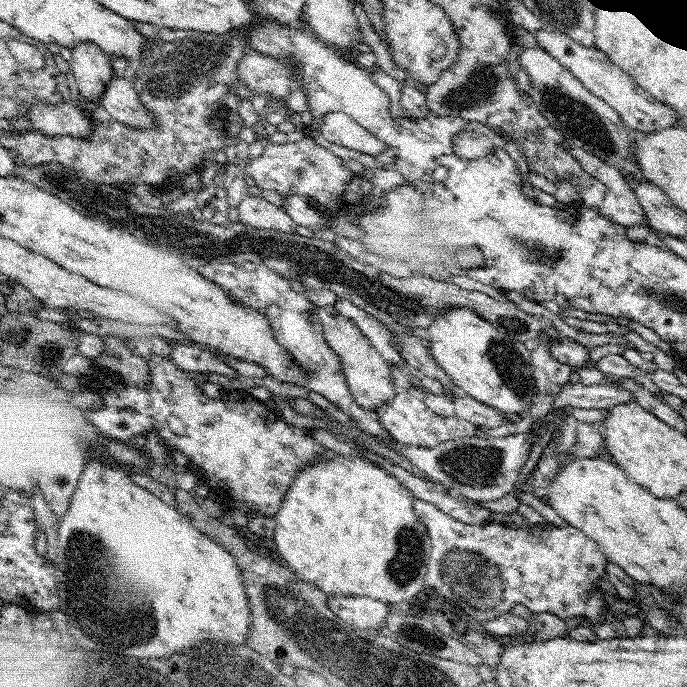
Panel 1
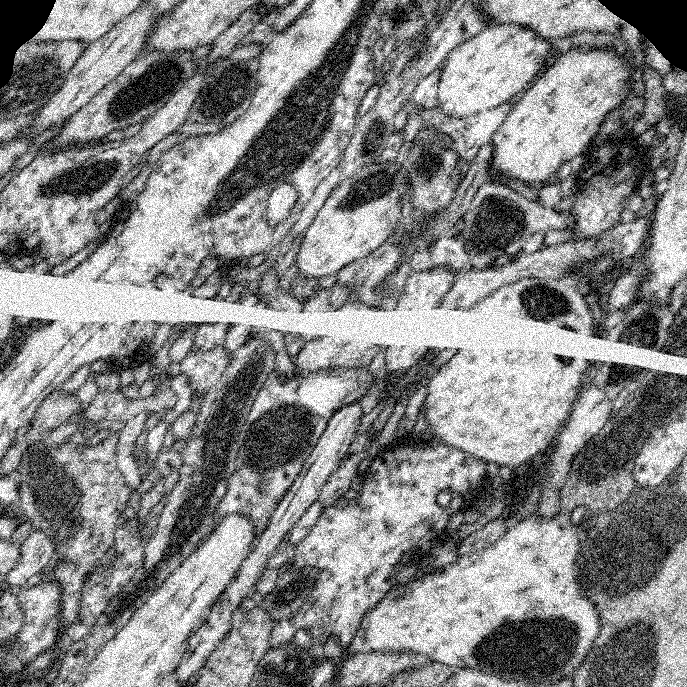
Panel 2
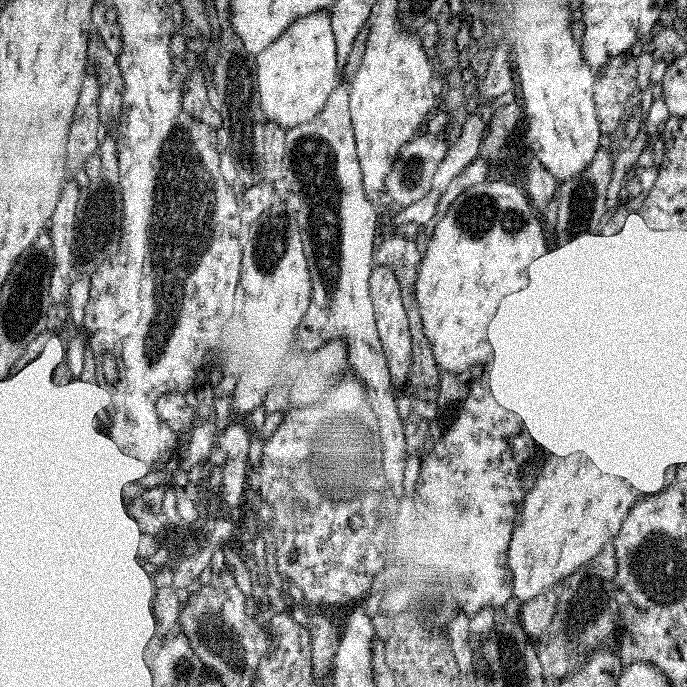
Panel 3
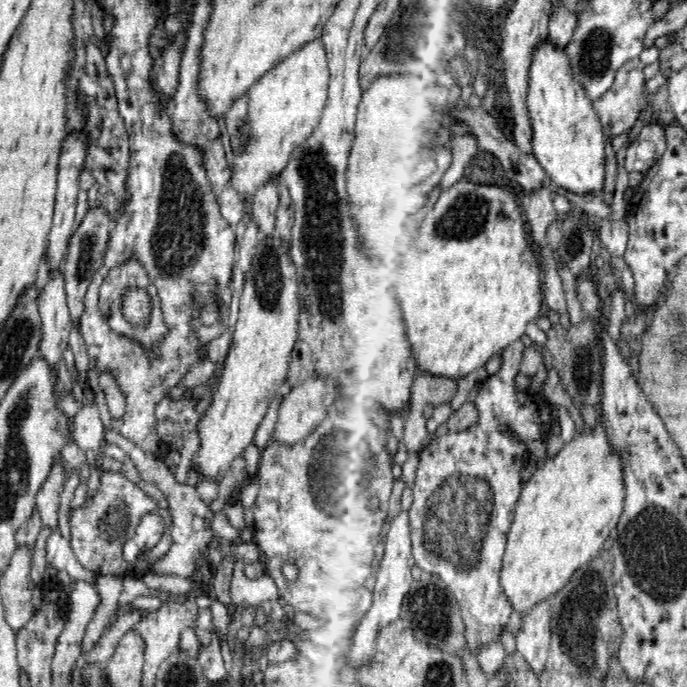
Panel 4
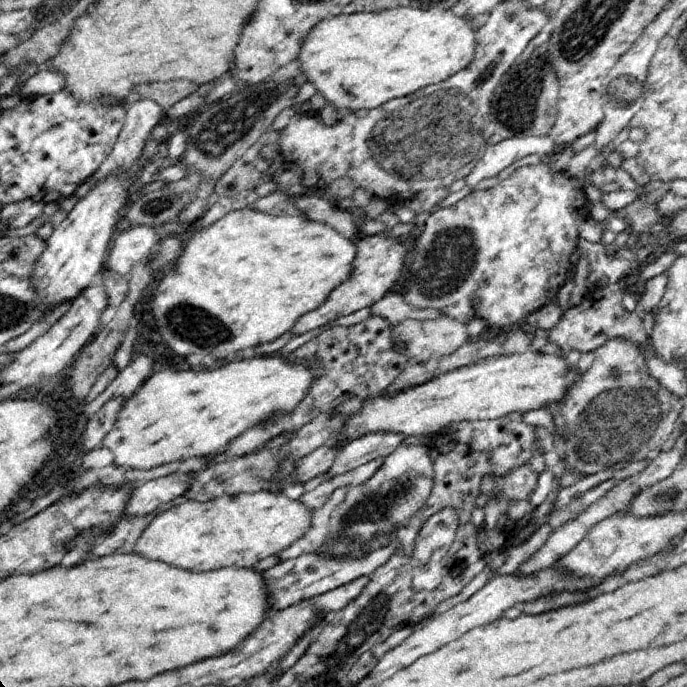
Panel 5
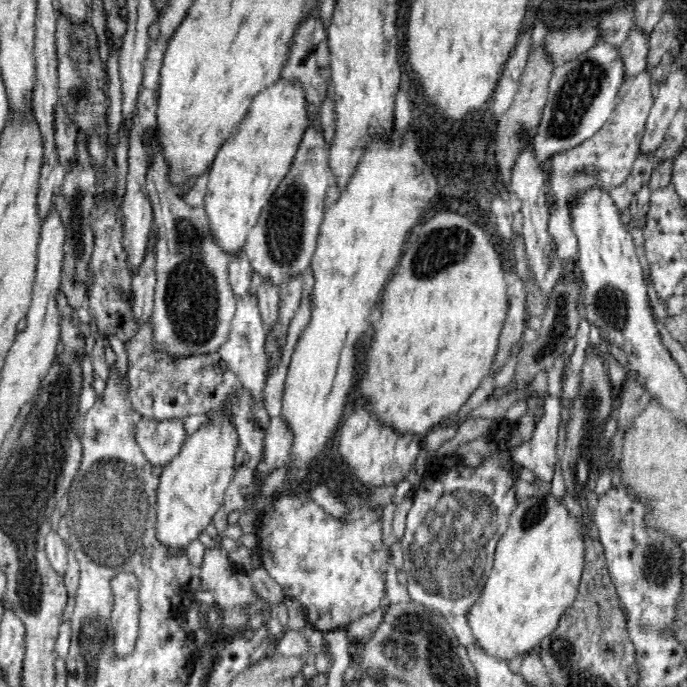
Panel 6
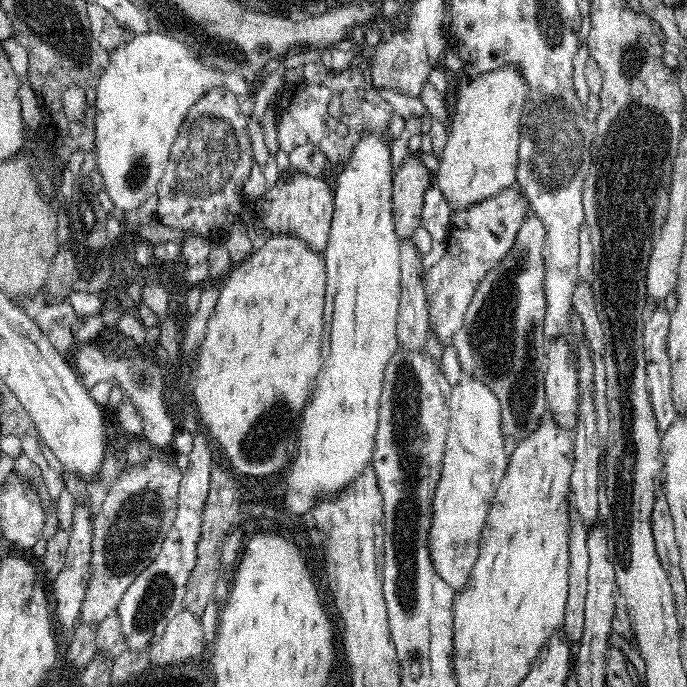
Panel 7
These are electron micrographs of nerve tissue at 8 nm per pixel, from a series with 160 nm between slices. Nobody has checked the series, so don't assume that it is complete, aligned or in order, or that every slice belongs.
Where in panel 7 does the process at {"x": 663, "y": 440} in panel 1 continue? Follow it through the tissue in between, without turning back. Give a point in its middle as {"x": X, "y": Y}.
{"x": 474, "y": 463}

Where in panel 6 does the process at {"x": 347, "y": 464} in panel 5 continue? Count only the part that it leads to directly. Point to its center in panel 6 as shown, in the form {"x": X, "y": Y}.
{"x": 245, "y": 355}

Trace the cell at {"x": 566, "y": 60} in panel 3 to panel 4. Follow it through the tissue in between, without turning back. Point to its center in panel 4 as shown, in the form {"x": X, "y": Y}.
{"x": 568, "y": 140}

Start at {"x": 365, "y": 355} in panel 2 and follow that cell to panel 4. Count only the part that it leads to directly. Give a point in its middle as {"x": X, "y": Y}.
{"x": 305, "y": 407}

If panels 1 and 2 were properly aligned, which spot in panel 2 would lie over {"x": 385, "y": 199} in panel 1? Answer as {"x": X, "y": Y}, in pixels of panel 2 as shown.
{"x": 212, "y": 266}

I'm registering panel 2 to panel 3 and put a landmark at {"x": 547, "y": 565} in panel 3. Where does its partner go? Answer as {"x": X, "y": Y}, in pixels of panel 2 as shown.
{"x": 376, "y": 650}

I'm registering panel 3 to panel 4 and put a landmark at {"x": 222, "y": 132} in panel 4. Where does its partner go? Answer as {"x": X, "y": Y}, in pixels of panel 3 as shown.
{"x": 224, "y": 122}

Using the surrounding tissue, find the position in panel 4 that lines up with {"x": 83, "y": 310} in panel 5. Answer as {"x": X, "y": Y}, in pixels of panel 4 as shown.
{"x": 532, "y": 149}

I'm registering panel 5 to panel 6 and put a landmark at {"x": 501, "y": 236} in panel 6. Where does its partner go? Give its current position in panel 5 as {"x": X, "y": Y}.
{"x": 162, "y": 285}

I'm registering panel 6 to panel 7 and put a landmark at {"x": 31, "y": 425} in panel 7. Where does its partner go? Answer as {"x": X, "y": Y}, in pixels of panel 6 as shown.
{"x": 664, "y": 306}

